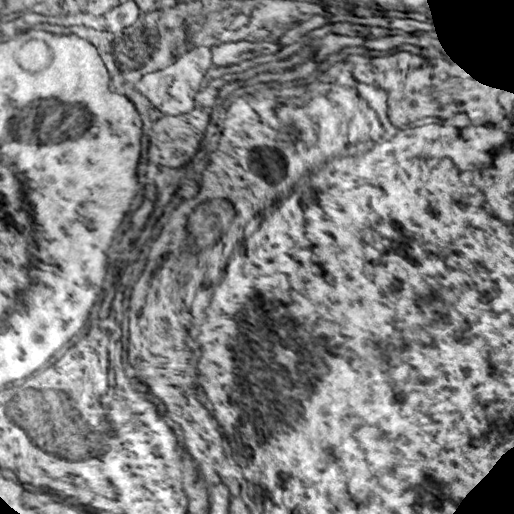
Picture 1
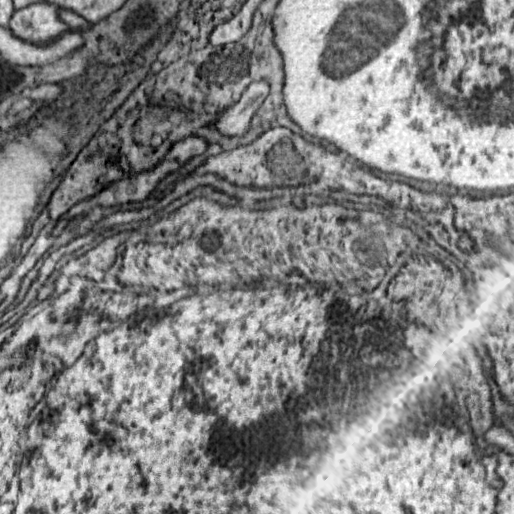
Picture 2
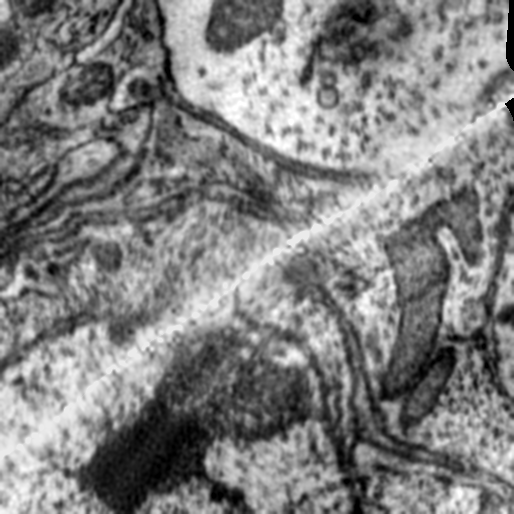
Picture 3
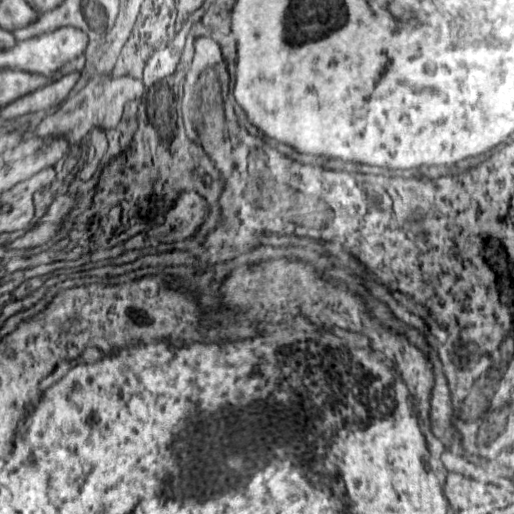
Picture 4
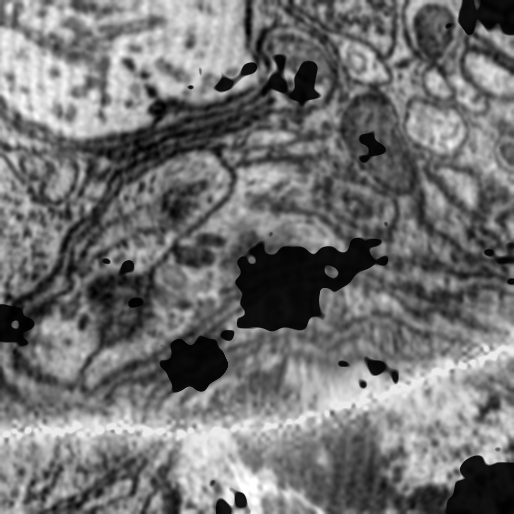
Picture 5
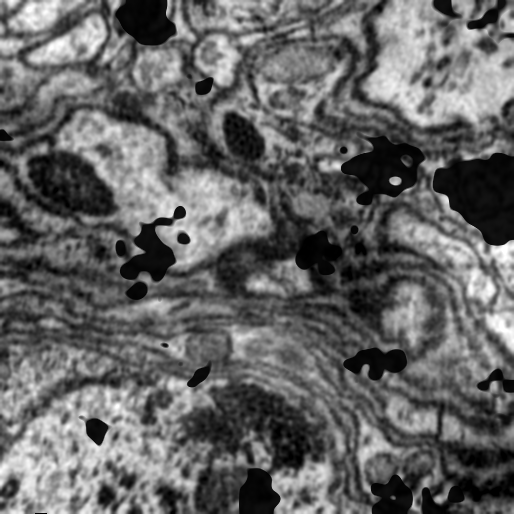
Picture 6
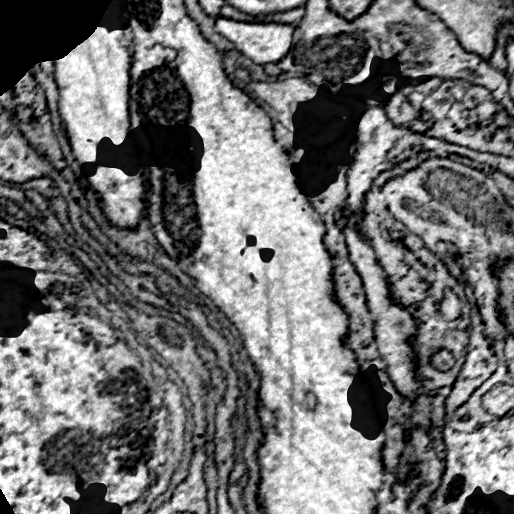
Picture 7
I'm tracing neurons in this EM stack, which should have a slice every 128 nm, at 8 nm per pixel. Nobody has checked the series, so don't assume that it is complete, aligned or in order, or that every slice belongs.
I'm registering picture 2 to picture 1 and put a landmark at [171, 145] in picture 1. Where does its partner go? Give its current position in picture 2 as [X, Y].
[283, 157]

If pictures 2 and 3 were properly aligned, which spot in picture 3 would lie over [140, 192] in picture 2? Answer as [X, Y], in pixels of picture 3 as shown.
[8, 204]

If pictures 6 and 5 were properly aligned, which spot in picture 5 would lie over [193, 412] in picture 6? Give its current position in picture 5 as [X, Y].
[341, 443]

